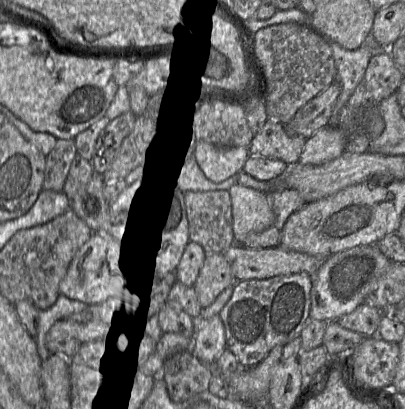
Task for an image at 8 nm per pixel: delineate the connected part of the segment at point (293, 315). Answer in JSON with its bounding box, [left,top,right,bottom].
[219,272,312,367]

